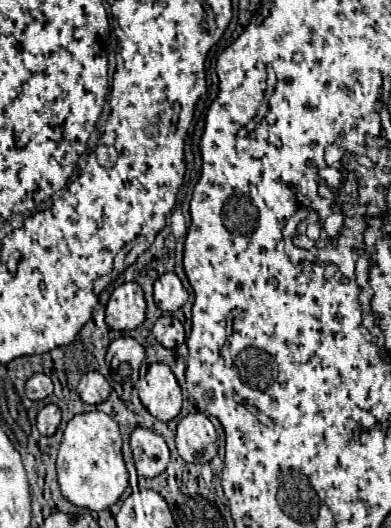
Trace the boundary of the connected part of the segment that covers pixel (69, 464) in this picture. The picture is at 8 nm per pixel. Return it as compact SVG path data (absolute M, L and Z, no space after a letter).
M90 411L68 421L56 459L60 493L74 507L104 511L112 507L128 487L128 471L122 459L122 437L118 423L102 413Z

